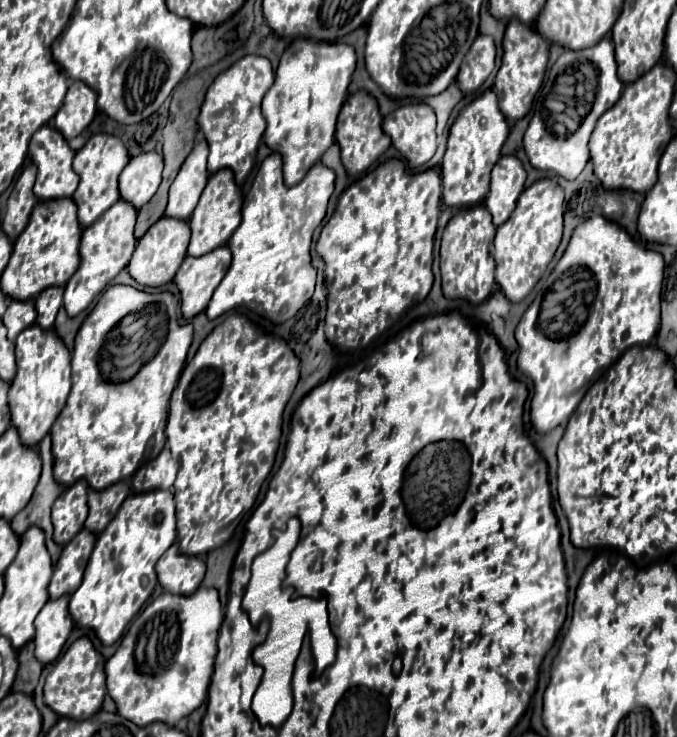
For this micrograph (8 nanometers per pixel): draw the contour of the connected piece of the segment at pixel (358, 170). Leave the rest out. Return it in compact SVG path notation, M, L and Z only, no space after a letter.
M368 91L352 93L342 105L342 111L338 115L338 127L336 127L336 143L342 149L342 163L348 175L352 177L362 175L388 149L390 137L384 135L382 131L382 115L378 109L378 101Z

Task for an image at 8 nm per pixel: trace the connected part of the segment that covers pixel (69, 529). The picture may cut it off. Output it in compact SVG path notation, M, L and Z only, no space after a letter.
M76 481L70 485L52 505L52 523L54 523L54 541L66 545L82 527L88 517L88 483Z

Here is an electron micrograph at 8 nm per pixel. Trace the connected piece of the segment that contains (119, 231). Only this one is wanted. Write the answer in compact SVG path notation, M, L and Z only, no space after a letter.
M120 199L100 219L96 219L90 227L84 229L80 243L80 267L70 277L64 291L64 307L70 317L82 313L96 299L96 295L128 265L136 247L134 223L136 223L134 205Z

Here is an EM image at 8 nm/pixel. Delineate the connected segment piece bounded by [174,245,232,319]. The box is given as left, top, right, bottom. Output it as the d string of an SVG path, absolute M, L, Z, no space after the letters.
M222 245L220 249L214 249L212 253L206 253L204 257L186 257L180 265L174 283L180 291L180 303L182 303L182 315L184 319L190 319L198 313L202 313L226 275L230 267L230 249Z

